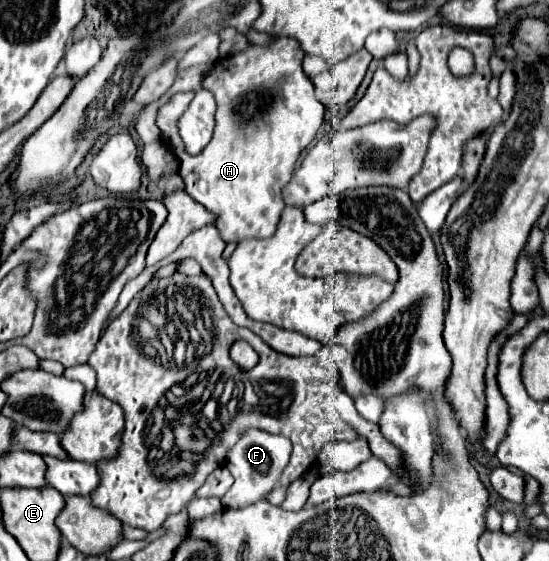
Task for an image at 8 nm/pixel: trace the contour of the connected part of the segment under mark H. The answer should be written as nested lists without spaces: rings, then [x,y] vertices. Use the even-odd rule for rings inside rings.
[[[276,38],[276,44],[250,46],[246,52],[218,60],[214,70],[202,82],[202,88],[210,90],[216,100],[216,128],[208,146],[196,156],[184,150],[182,138],[178,136],[178,118],[186,112],[194,92],[174,94],[170,102],[164,104],[158,112],[158,128],[162,130],[162,138],[172,146],[180,162],[178,174],[186,184],[186,192],[216,216],[214,226],[218,228],[224,242],[240,242],[244,238],[268,238],[276,232],[280,214],[286,206],[282,200],[282,188],[290,182],[300,152],[314,140],[318,128],[324,122],[324,106],[314,98],[314,86],[310,78],[302,72],[302,56],[302,50],[298,52],[290,44],[290,40],[280,42],[280,38]],[[272,66],[278,68],[278,74],[286,74],[280,86],[274,82],[274,90]]]

